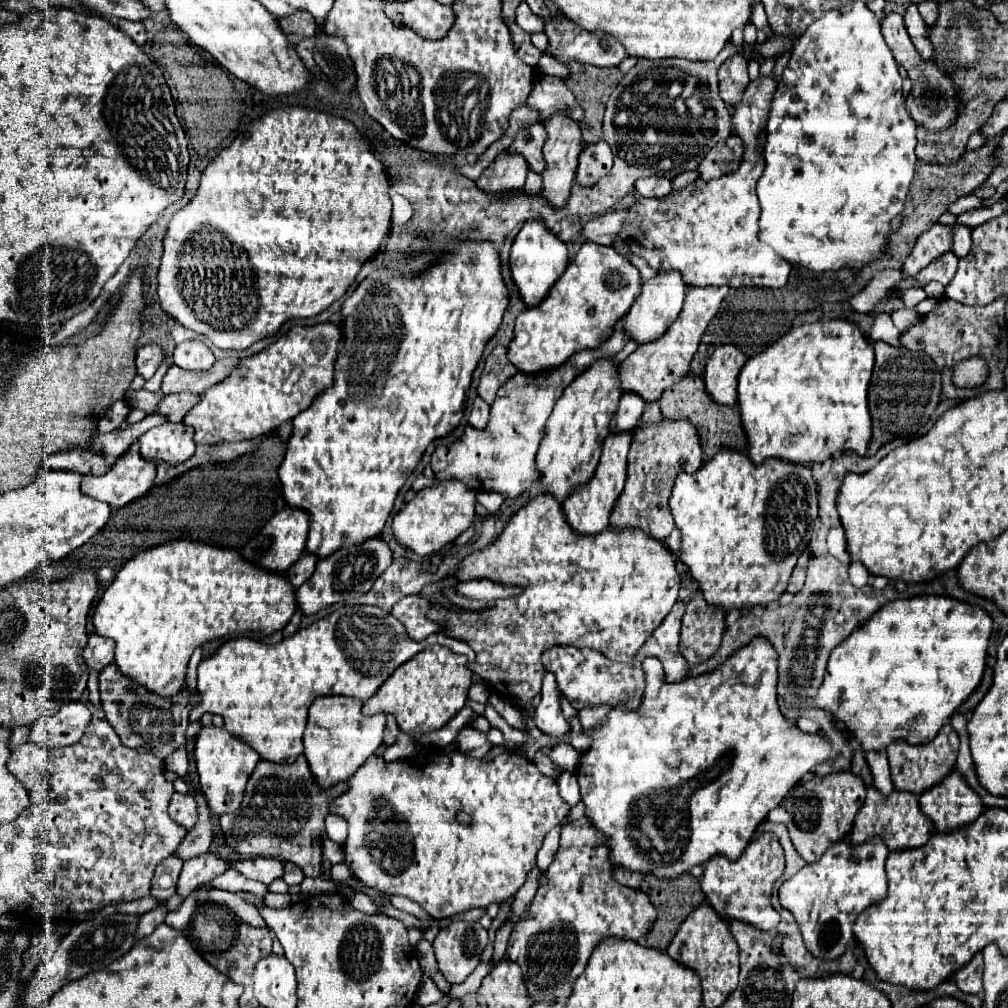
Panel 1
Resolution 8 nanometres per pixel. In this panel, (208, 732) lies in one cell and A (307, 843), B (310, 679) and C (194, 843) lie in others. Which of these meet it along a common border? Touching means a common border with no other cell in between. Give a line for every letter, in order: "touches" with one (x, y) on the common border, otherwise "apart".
A: touches (244, 790)
B: touches (243, 740)
C: touches (207, 800)

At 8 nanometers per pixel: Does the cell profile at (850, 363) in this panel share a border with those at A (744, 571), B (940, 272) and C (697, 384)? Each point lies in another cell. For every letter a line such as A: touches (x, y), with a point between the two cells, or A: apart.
A: touches (776, 457)
B: apart
C: touches (742, 426)

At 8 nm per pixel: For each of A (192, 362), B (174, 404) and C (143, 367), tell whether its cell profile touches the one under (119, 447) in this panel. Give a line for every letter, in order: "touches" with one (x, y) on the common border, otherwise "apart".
A: apart
B: touches (161, 414)
C: apart

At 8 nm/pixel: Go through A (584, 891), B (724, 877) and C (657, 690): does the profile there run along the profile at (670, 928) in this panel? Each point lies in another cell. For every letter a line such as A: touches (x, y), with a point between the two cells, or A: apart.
A: touches (655, 912)
B: touches (702, 889)
C: touches (665, 878)

